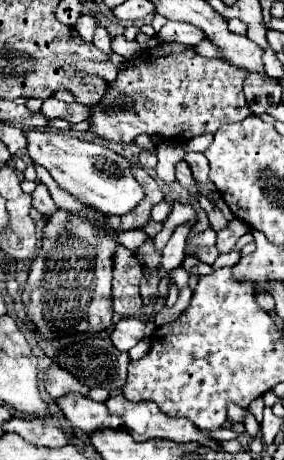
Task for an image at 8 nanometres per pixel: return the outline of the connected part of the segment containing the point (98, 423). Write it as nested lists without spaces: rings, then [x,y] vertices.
[[[69,394],[69,396],[63,396],[63,400],[59,400],[57,404],[63,410],[63,414],[67,416],[67,420],[75,428],[81,428],[87,434],[93,434],[93,432],[103,430],[103,428],[111,428],[111,430],[123,428],[121,420],[117,416],[109,414],[105,404],[93,402],[87,396]]]

